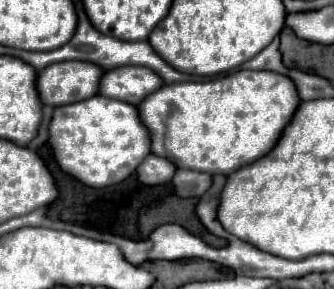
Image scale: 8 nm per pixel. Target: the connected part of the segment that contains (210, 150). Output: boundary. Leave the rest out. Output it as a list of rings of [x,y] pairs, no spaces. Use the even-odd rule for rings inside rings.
[[[238,70],[234,74],[208,82],[180,82],[162,86],[140,104],[140,114],[152,130],[152,152],[168,158],[178,168],[190,168],[208,174],[232,174],[264,158],[280,140],[284,126],[288,126],[300,106],[300,96],[292,78],[270,70]]]

